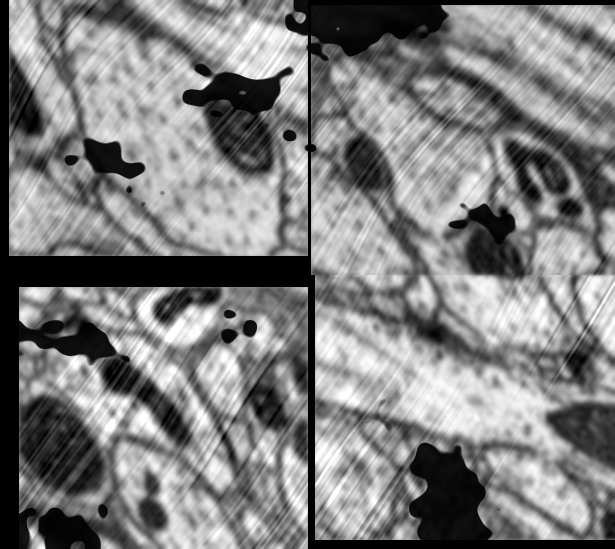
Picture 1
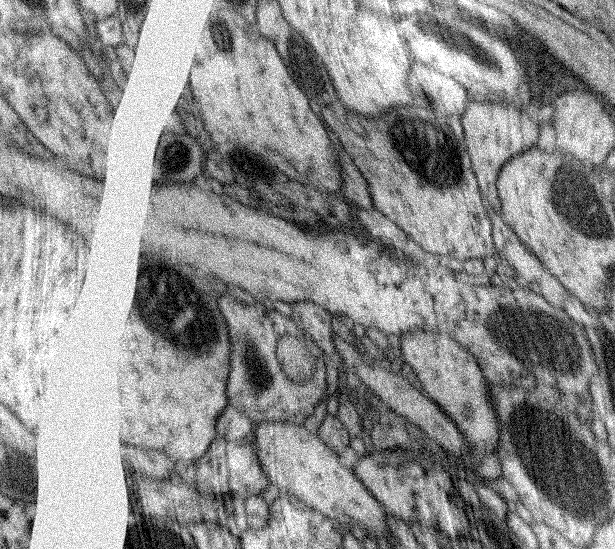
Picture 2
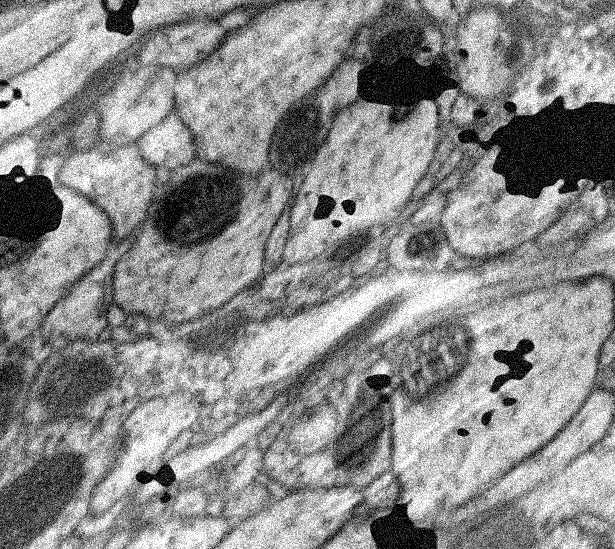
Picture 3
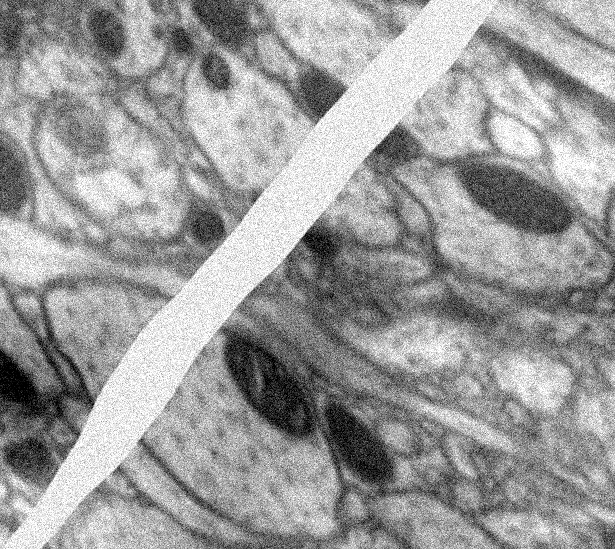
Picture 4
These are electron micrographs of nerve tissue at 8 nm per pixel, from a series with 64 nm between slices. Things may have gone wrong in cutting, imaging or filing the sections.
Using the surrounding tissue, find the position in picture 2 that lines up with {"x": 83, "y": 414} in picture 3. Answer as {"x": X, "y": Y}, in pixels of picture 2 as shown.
{"x": 522, "y": 363}

